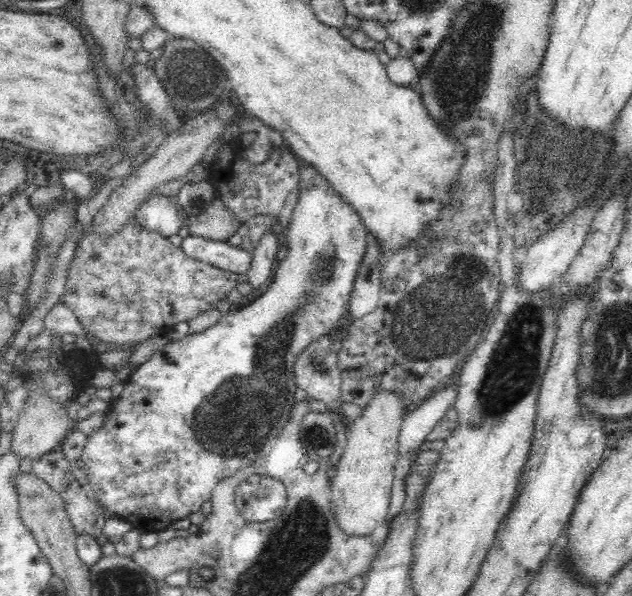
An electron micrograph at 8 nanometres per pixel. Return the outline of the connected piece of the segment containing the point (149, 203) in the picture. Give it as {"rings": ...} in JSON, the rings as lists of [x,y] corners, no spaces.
{"rings":[[[150,194],[135,211],[136,221],[144,228],[150,231],[161,233],[164,237],[177,234],[178,230],[184,225],[183,215],[174,200],[164,194]]]}

